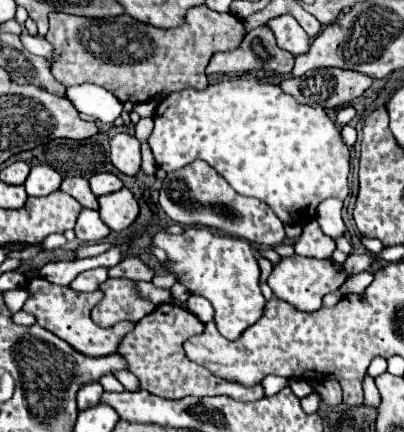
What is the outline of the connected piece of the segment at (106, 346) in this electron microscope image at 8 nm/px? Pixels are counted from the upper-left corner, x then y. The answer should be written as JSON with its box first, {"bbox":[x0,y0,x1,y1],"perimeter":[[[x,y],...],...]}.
{"bbox":[22,277,134,357],"perimeter":[[[42,277],[30,279],[24,287],[30,295],[28,295],[22,311],[34,315],[36,325],[52,331],[54,335],[58,335],[60,339],[70,343],[76,351],[84,351],[84,355],[98,357],[98,355],[116,353],[124,335],[128,335],[134,329],[132,321],[120,321],[110,329],[102,329],[102,327],[92,323],[90,311],[92,311],[94,305],[98,305],[102,301],[102,291],[100,289],[96,289],[92,293],[78,293],[78,291],[70,289],[68,285],[54,285],[50,281],[42,279]]]}

